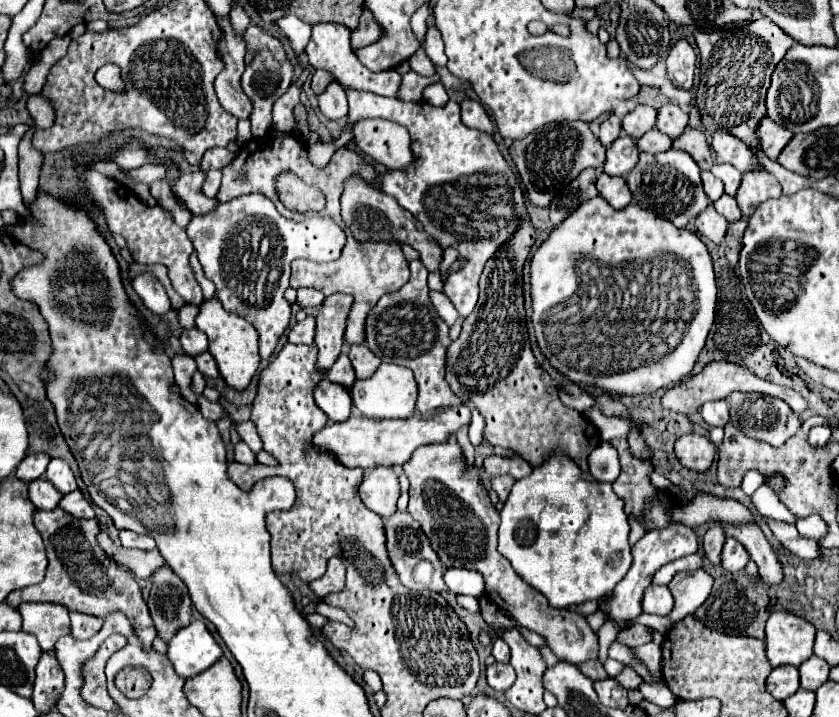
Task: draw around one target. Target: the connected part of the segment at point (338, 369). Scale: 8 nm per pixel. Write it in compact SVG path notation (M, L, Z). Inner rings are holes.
M342 352L342 354L338 356L336 364L330 368L330 372L326 374L326 378L328 378L330 382L338 382L338 384L344 386L344 388L350 388L350 386L354 384L356 376L354 376L354 368L352 368L346 352Z

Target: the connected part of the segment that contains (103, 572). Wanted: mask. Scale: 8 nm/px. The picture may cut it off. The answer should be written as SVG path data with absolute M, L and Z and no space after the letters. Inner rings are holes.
M54 508L50 512L36 510L34 526L44 538L44 546L48 554L48 570L40 584L14 590L6 598L10 606L18 608L22 602L58 602L64 604L70 612L84 612L98 618L106 618L106 614L120 610L132 622L134 632L142 640L144 648L152 648L156 630L152 626L152 618L142 598L142 592L138 588L138 582L134 580L132 572L120 568L100 550L96 540L100 526L96 518L92 520L74 518L62 508Z

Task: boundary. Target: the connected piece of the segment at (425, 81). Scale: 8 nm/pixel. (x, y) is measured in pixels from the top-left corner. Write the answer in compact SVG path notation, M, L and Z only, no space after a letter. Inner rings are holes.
M408 72L408 74L402 74L402 84L400 84L400 90L398 90L398 98L404 98L404 102L418 102L422 100L422 90L432 84L432 82L440 81L440 76L436 73L432 78L426 78L426 76L420 76L416 72Z

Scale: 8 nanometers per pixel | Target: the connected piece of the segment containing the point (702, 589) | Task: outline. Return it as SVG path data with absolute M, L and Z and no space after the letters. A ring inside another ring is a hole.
M678 572L668 584L674 596L674 608L668 616L660 618L652 628L666 634L674 622L680 622L684 616L694 614L696 608L704 604L712 590L712 576L708 572Z

